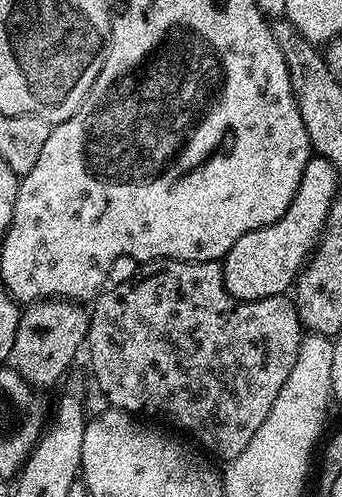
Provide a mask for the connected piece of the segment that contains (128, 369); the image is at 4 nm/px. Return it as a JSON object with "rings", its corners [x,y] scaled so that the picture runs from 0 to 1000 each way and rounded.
{"rings":[[[468,519],[424,529],[406,543],[415,545],[395,559],[380,559],[348,575],[325,573],[301,581],[287,598],[272,602],[269,622],[260,626],[263,658],[251,670],[246,704],[249,710],[263,710],[263,744],[275,751],[275,769],[287,775],[289,789],[322,807],[313,811],[336,825],[363,825],[374,833],[424,837],[430,843],[477,841],[515,863],[547,865],[594,897],[588,903],[605,915],[629,913],[652,926],[702,918],[702,909],[725,901],[725,885],[749,877],[749,861],[760,861],[784,829],[795,829],[795,813],[807,813],[807,789],[830,781],[830,765],[842,765],[842,748],[854,748],[865,732],[865,708],[889,678],[889,658],[871,640],[871,624],[845,598],[819,592],[772,604],[696,606],[664,588],[649,537],[637,527],[518,527],[500,519]]]}

